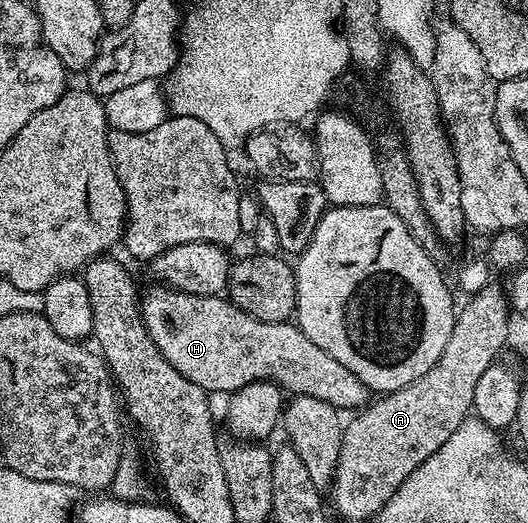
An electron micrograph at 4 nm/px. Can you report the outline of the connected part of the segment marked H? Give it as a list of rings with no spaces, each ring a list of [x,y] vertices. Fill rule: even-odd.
[[[164,286],[153,287],[157,288],[140,297],[141,317],[147,326],[147,334],[151,334],[155,346],[159,346],[159,354],[163,354],[163,358],[167,358],[167,362],[171,362],[171,366],[183,374],[183,378],[191,378],[191,382],[195,382],[195,386],[202,388],[205,393],[232,394],[256,380],[272,380],[274,384],[280,384],[286,393],[319,398],[319,402],[327,402],[338,410],[360,410],[370,403],[368,386],[355,378],[347,366],[335,362],[331,354],[319,350],[319,346],[315,346],[315,342],[311,342],[311,338],[307,338],[307,334],[303,334],[296,323],[262,322],[234,306],[232,300],[221,296],[196,296]]]

